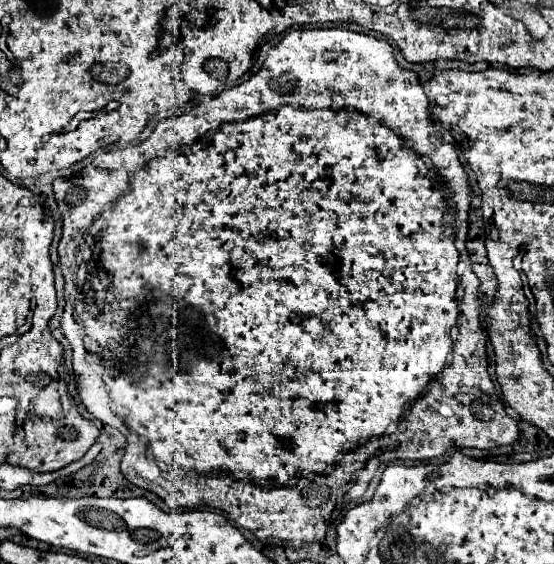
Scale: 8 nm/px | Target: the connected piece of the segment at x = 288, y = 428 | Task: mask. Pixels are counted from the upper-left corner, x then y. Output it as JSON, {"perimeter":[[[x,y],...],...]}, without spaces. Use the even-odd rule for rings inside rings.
{"perimeter":[[[333,27],[333,29],[291,29],[291,31],[287,31],[284,36],[285,37],[283,37],[275,47],[269,49],[267,61],[263,63],[261,71],[255,73],[251,79],[247,79],[245,83],[241,83],[241,85],[237,85],[237,87],[233,87],[233,89],[229,89],[229,91],[225,91],[225,93],[219,93],[217,97],[213,97],[213,99],[209,99],[209,101],[199,103],[199,105],[193,107],[191,111],[181,113],[181,131],[193,131],[193,135],[201,135],[201,131],[215,131],[221,123],[225,123],[225,125],[219,127],[215,133],[209,133],[209,135],[197,139],[197,143],[191,143],[191,145],[181,145],[181,147],[171,147],[171,149],[165,147],[165,151],[161,151],[161,155],[153,155],[153,157],[161,157],[161,159],[151,159],[151,161],[148,161],[142,169],[135,173],[131,173],[130,178],[127,171],[97,169],[97,167],[91,167],[92,165],[90,164],[83,168],[81,170],[81,175],[77,175],[77,177],[69,177],[69,179],[59,177],[59,179],[55,179],[55,181],[53,181],[53,195],[55,195],[55,201],[57,201],[57,205],[59,205],[61,221],[63,221],[63,235],[61,235],[61,241],[59,241],[59,267],[61,267],[63,277],[65,277],[65,291],[73,291],[73,271],[71,271],[71,267],[73,267],[73,263],[75,263],[75,259],[77,259],[77,251],[79,251],[79,247],[81,247],[81,239],[86,235],[93,235],[93,239],[97,241],[97,247],[99,247],[99,251],[101,251],[101,253],[99,253],[99,259],[87,257],[87,259],[79,265],[79,269],[77,269],[77,293],[75,293],[75,299],[73,299],[73,301],[69,299],[69,301],[66,301],[65,303],[60,328],[71,345],[73,353],[73,373],[75,373],[75,377],[77,377],[77,381],[79,381],[78,395],[81,397],[85,409],[87,409],[95,419],[99,419],[99,421],[103,421],[103,423],[107,423],[107,425],[111,425],[111,427],[117,427],[117,429],[127,437],[127,451],[125,451],[123,461],[121,461],[121,473],[123,473],[133,485],[137,485],[137,487],[141,487],[141,489],[146,489],[147,491],[155,493],[164,501],[169,509],[195,509],[198,507],[219,509],[219,511],[223,511],[223,513],[229,513],[229,515],[231,515],[231,521],[235,521],[235,523],[241,521],[241,527],[253,531],[255,537],[257,537],[259,541],[267,543],[267,541],[273,539],[275,545],[285,545],[285,547],[287,547],[287,545],[305,545],[305,543],[311,543],[311,541],[319,541],[319,539],[325,535],[327,525],[329,525],[331,521],[343,517],[345,511],[347,511],[347,507],[353,507],[355,503],[363,501],[363,495],[365,495],[365,491],[367,491],[367,485],[369,485],[371,477],[375,475],[377,465],[383,461],[383,459],[381,459],[381,451],[377,451],[377,455],[373,455],[371,463],[367,463],[367,467],[363,467],[363,469],[367,469],[367,471],[345,471],[345,457],[343,457],[343,455],[349,453],[349,451],[353,451],[353,447],[359,447],[361,443],[369,441],[371,437],[379,437],[379,435],[383,435],[385,429],[387,429],[391,423],[397,423],[397,421],[403,417],[403,413],[405,413],[411,405],[413,405],[413,407],[411,407],[409,415],[403,417],[403,421],[409,421],[409,423],[407,423],[407,425],[405,425],[405,423],[399,423],[399,433],[393,433],[391,437],[387,437],[387,439],[391,439],[391,459],[413,459],[413,461],[423,461],[423,459],[441,457],[441,455],[443,455],[445,451],[449,451],[449,449],[463,449],[463,447],[493,449],[493,447],[499,447],[499,445],[509,445],[509,443],[513,443],[513,441],[519,437],[519,429],[517,429],[515,419],[507,417],[507,413],[505,413],[505,409],[503,409],[503,403],[501,403],[501,399],[499,399],[499,395],[497,395],[497,389],[495,389],[495,385],[493,385],[493,381],[491,381],[491,377],[489,377],[489,373],[487,373],[487,331],[485,331],[485,327],[483,327],[483,321],[481,321],[481,309],[479,309],[479,307],[481,307],[481,299],[479,299],[479,295],[477,295],[479,279],[477,279],[475,273],[471,271],[469,255],[467,255],[467,249],[465,249],[465,239],[467,239],[467,213],[469,213],[469,203],[471,203],[471,189],[469,189],[469,183],[467,183],[467,173],[463,171],[463,167],[461,167],[461,163],[459,163],[459,159],[457,159],[455,147],[453,147],[449,141],[441,139],[441,135],[437,137],[437,129],[435,129],[433,121],[429,121],[429,99],[427,99],[427,95],[423,93],[423,87],[421,87],[417,75],[415,75],[413,71],[401,69],[401,67],[397,65],[395,55],[393,55],[393,47],[391,47],[387,41],[383,41],[383,39],[375,39],[375,37],[365,35],[365,33],[356,33],[347,29],[337,29],[337,27]],[[419,155],[421,155],[421,157],[427,155],[427,157],[431,159],[433,169],[437,171],[441,183],[443,183],[445,189],[449,191],[449,193],[447,193],[447,195],[449,195],[449,209],[455,211],[455,219],[453,219],[453,213],[447,209],[447,203],[445,203],[445,191],[441,191],[441,183],[437,183],[437,177],[431,177],[431,173],[429,173],[431,169],[423,163],[423,159],[421,159]],[[453,267],[457,267],[459,285],[457,285],[457,279],[453,279]],[[457,295],[459,295],[459,313],[461,313],[459,319],[457,319],[457,303],[453,303],[453,299],[457,299]],[[455,321],[457,321],[457,329],[459,329],[459,331],[457,331],[457,339],[455,339],[455,343],[453,343],[451,337],[449,337],[449,331],[451,331],[451,327],[453,327]],[[81,325],[83,325],[83,329],[85,329],[85,337],[83,337],[84,347],[81,347]],[[451,345],[453,345],[453,359],[451,359],[451,363],[445,367],[445,359],[447,359],[447,355],[449,355],[449,351],[451,351]]]}

